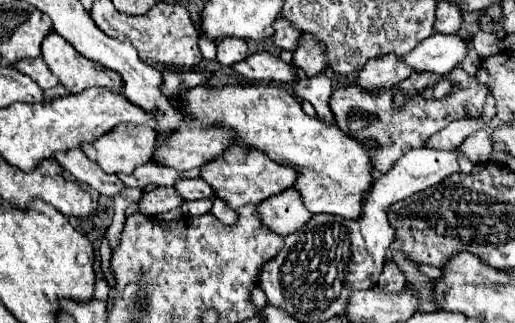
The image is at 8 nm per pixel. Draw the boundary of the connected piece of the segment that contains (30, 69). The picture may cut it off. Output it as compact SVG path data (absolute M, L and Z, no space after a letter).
M28 58L28 60L20 60L16 64L16 70L30 76L42 90L48 90L48 88L54 88L58 84L56 76L48 70L46 62L42 58Z

